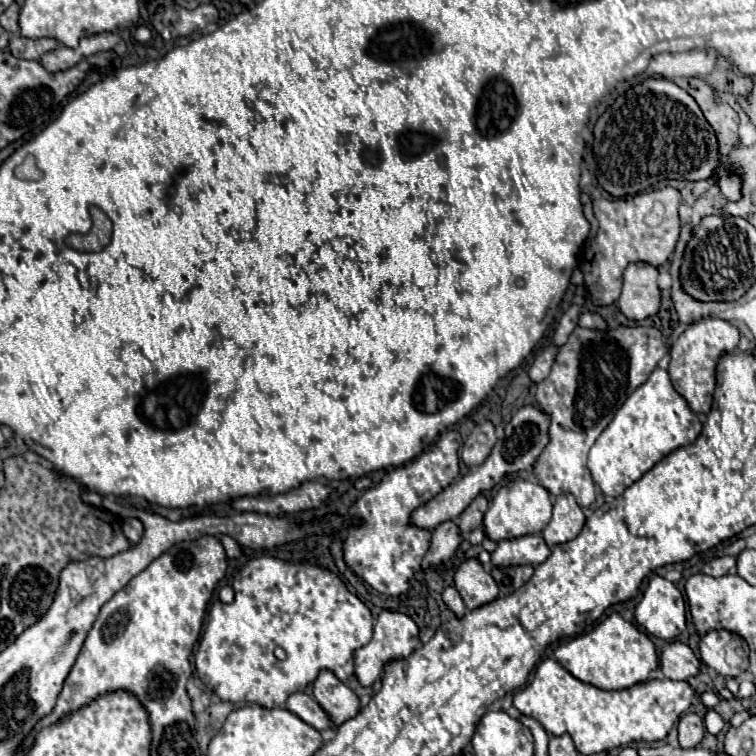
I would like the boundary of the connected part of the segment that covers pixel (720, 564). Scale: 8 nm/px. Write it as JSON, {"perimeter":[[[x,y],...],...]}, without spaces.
{"perimeter":[[[716,557],[710,563],[706,563],[702,571],[712,575],[712,577],[720,577],[720,575],[726,575],[728,571],[734,571],[734,567],[736,567],[734,557]]]}

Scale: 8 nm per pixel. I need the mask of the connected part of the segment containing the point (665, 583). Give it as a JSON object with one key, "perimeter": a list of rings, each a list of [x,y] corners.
{"perimeter":[[[652,575],[634,617],[654,637],[674,639],[686,629],[684,596],[668,579]]]}

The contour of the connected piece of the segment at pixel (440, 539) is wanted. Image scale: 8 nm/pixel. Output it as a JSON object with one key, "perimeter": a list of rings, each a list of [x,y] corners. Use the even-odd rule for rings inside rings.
{"perimeter":[[[444,521],[432,531],[430,549],[424,555],[424,569],[448,561],[462,541],[462,533],[454,521]]]}

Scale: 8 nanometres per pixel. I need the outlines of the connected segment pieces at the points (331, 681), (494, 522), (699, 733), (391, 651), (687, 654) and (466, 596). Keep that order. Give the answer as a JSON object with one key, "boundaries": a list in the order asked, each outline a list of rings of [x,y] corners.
{"boundaries":[[[[322,669],[312,683],[314,699],[328,711],[332,725],[338,727],[348,719],[348,715],[356,715],[360,711],[360,701],[352,689],[348,689],[332,671]]],[[[514,479],[498,489],[488,511],[484,513],[484,533],[496,543],[504,539],[514,539],[520,535],[540,533],[548,525],[550,517],[552,517],[550,493],[540,483],[532,483],[526,479]]],[[[686,713],[678,723],[678,741],[682,749],[696,747],[704,737],[704,721],[696,713]]],[[[382,611],[376,619],[370,643],[366,643],[364,647],[354,651],[354,667],[356,667],[356,677],[358,677],[360,685],[372,687],[372,683],[376,679],[380,679],[382,665],[388,663],[388,659],[404,659],[404,655],[410,655],[420,645],[422,643],[418,639],[418,627],[408,615],[396,613],[396,611]]],[[[672,641],[660,651],[660,671],[666,679],[688,681],[700,673],[700,663],[688,645]]],[[[466,559],[456,567],[454,587],[458,589],[468,611],[472,611],[472,607],[480,607],[480,603],[488,603],[488,599],[496,599],[498,595],[492,575],[478,559]]]]}

